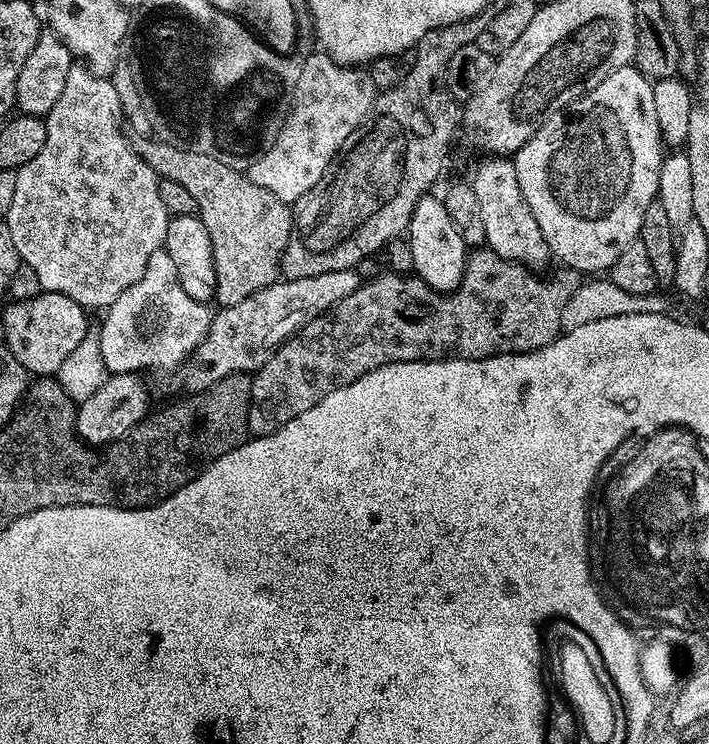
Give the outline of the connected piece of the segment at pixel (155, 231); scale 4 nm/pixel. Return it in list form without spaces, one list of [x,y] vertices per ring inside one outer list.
[[[73,63],[70,74],[66,74],[66,87],[63,88],[58,102],[49,110],[46,117],[46,143],[42,145],[42,151],[35,158],[30,158],[26,166],[16,169],[17,186],[14,191],[14,200],[7,212],[8,229],[10,238],[14,238],[14,250],[19,254],[22,263],[30,266],[38,274],[43,291],[66,294],[74,298],[85,310],[92,308],[107,309],[109,304],[113,304],[127,288],[134,286],[138,278],[146,270],[146,262],[150,262],[150,254],[161,251],[166,238],[166,226],[170,219],[166,206],[162,206],[162,194],[158,194],[160,177],[149,164],[142,162],[142,158],[132,149],[129,137],[124,137],[124,132],[120,129],[120,116],[122,120],[122,109],[118,90],[114,90],[111,79],[106,76],[99,76],[85,68],[83,63]]]

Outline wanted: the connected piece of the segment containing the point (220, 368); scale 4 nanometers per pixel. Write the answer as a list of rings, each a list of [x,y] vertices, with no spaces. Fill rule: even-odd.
[[[347,268],[314,274],[310,278],[280,278],[275,284],[250,294],[250,298],[242,298],[242,302],[234,302],[229,308],[220,308],[212,317],[208,333],[183,365],[187,391],[201,392],[235,372],[256,373],[285,340],[354,294],[362,285],[358,273],[356,268]]]

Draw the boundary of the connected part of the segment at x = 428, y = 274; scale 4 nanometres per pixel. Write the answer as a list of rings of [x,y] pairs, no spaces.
[[[425,194],[418,202],[406,229],[406,239],[410,254],[414,254],[415,275],[426,281],[435,292],[447,294],[462,282],[466,249],[462,234],[454,230],[454,222],[450,222],[450,214],[446,214],[443,199],[439,195],[432,195]]]

